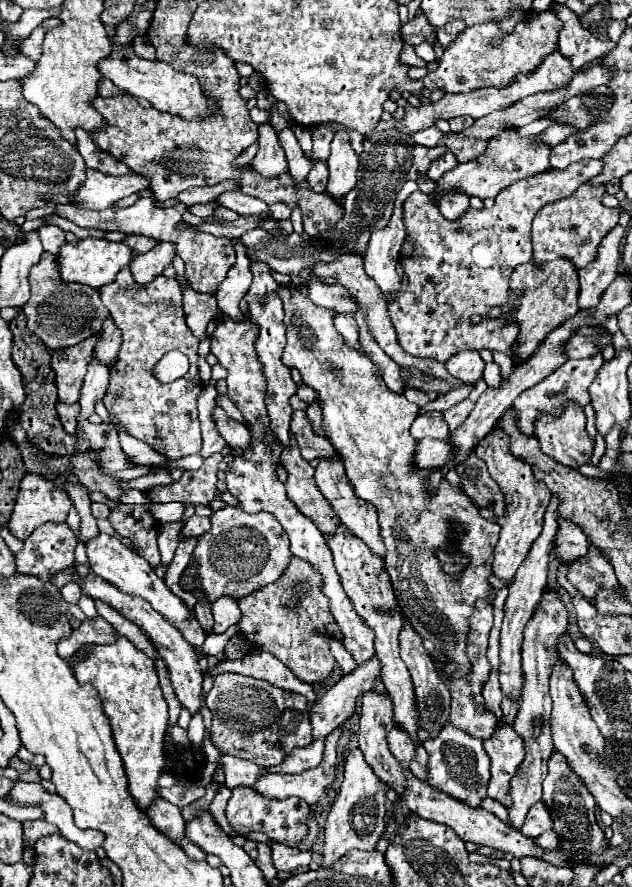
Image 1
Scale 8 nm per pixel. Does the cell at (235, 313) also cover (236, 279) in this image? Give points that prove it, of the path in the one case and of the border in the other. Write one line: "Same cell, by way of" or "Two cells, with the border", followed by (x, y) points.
Same cell, by way of (233, 296)

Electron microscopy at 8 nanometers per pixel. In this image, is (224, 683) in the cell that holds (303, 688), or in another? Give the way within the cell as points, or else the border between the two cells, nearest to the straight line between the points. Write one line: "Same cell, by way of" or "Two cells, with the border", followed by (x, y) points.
Two cells, with the border (214, 677), (220, 673), (239, 673), (259, 680), (266, 680), (269, 684), (279, 688), (302, 694), (307, 698), (311, 706)

